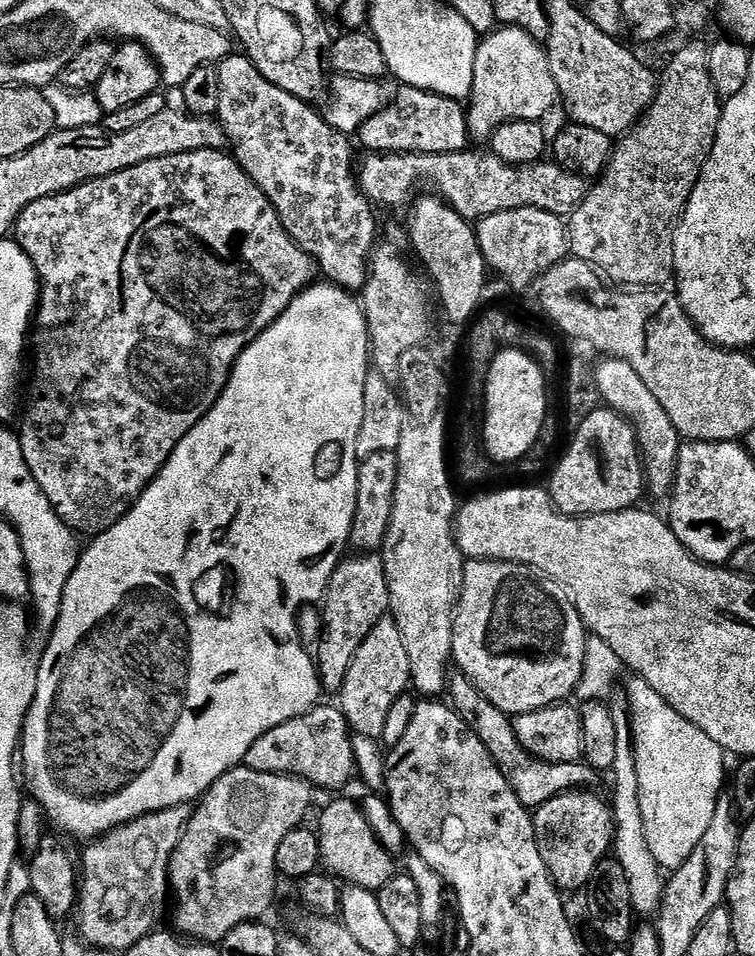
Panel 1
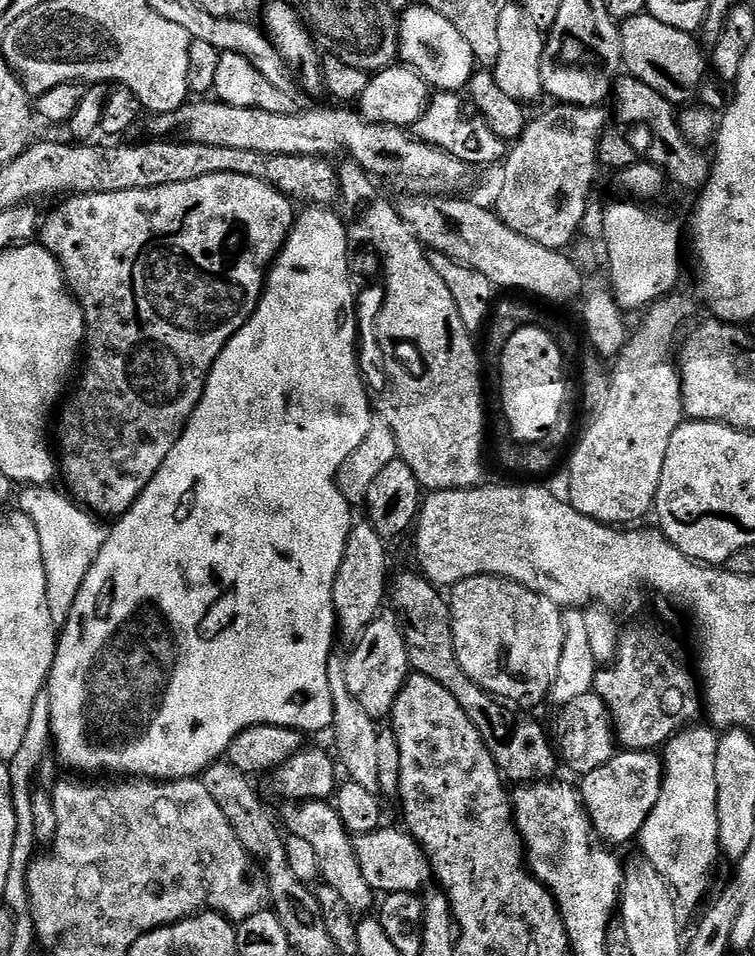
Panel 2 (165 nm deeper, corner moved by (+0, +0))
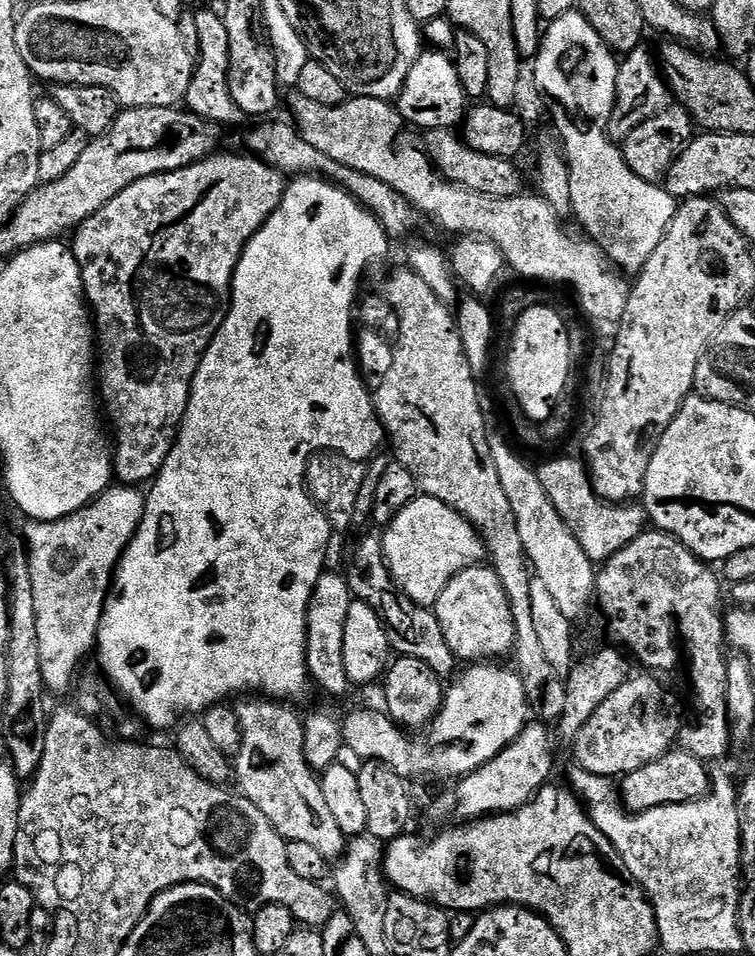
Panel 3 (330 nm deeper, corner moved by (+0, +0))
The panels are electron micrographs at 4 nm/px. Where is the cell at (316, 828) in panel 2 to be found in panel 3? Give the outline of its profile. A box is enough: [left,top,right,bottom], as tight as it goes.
[234,698,346,861]

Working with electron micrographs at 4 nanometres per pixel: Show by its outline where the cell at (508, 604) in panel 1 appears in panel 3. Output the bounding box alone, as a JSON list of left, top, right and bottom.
[434,566,515,662]

